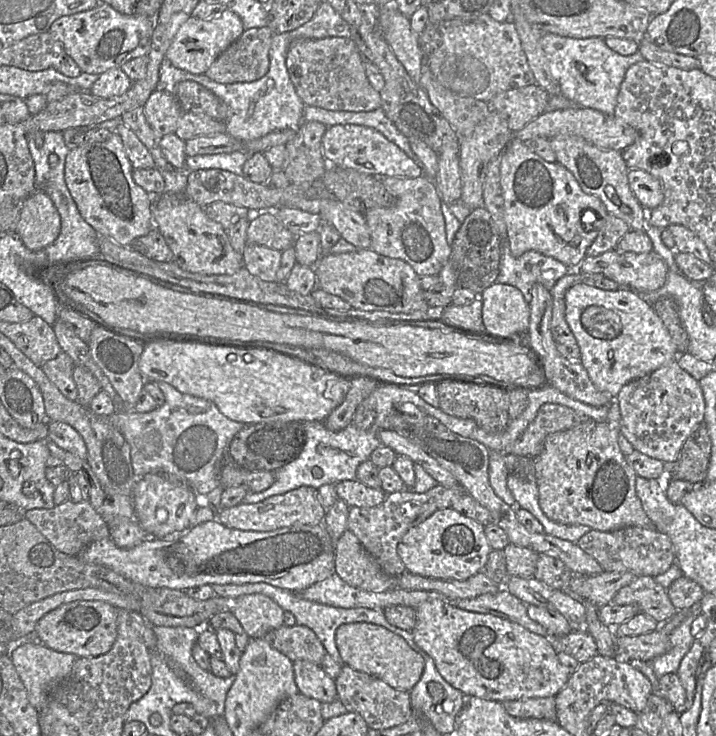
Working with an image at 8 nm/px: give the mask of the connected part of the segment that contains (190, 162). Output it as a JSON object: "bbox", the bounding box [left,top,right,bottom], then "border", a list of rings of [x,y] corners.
{"bbox":[185,151,250,175],"border":[[[241,151],[220,154],[201,154],[187,156],[185,159],[185,170],[194,171],[199,169],[223,169],[242,175],[243,165],[250,154]]]}

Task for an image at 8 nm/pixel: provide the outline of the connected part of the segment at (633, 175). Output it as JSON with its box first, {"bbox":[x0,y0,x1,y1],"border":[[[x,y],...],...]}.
{"bbox":[628,169,664,210],"border":[[[630,169],[628,182],[634,196],[646,210],[652,210],[662,203],[664,194],[661,182],[650,173]]]}

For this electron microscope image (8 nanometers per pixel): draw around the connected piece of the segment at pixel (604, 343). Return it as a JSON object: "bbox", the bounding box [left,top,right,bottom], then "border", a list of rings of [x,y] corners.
{"bbox":[565,283,677,398],"border":[[[584,283],[565,293],[565,319],[580,348],[580,362],[599,391],[616,398],[621,388],[676,359],[677,349],[653,306],[629,288],[603,290]]]}

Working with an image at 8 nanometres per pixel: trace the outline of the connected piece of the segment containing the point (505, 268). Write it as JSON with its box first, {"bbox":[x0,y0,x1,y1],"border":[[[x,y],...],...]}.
{"bbox":[496,237,576,303],"border":[[[507,237],[506,239],[501,240],[500,267],[496,282],[509,284],[518,288],[522,292],[525,301],[529,303],[532,299],[531,289],[535,283],[542,284],[550,291],[556,281],[568,274],[572,269],[576,268],[570,268],[550,256],[543,255],[540,252],[533,250],[523,253],[519,257],[514,257],[511,254]]]}

